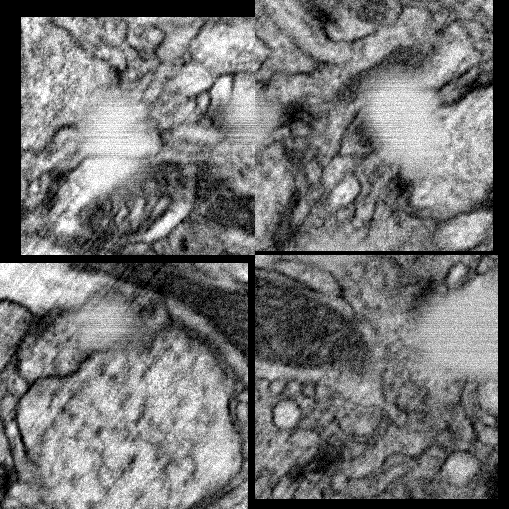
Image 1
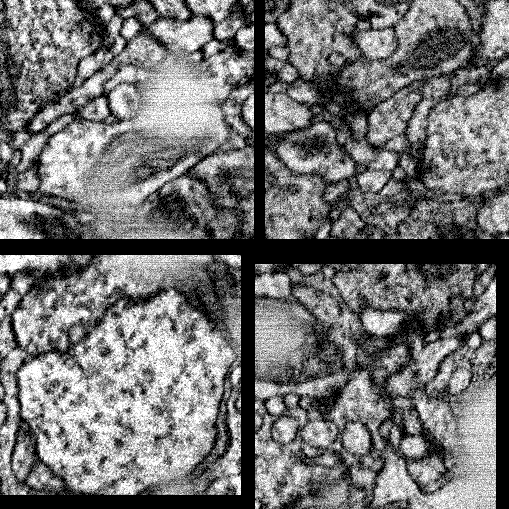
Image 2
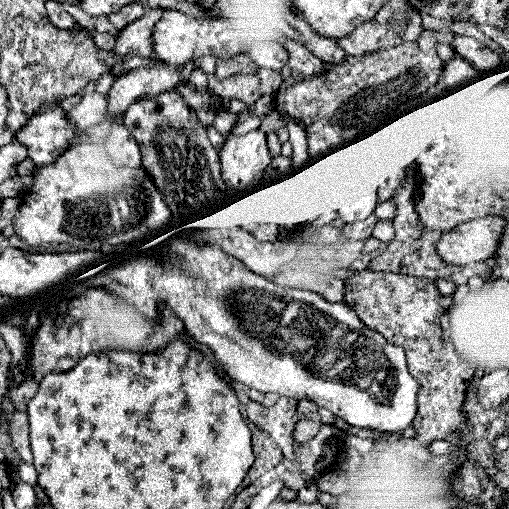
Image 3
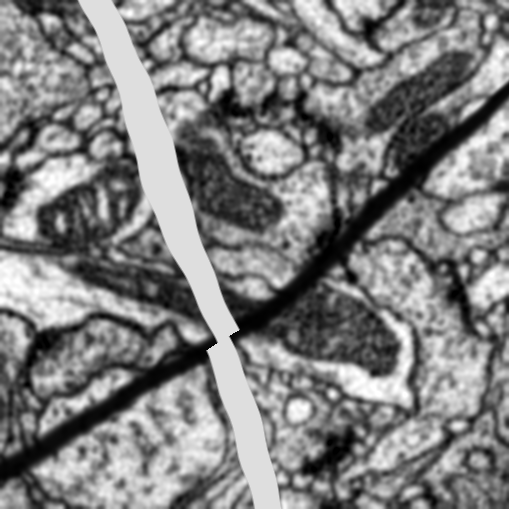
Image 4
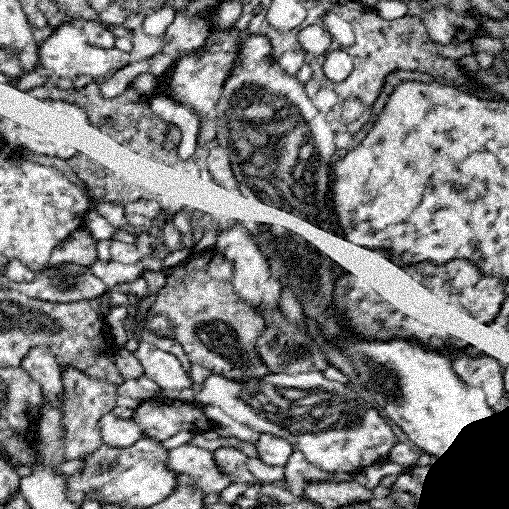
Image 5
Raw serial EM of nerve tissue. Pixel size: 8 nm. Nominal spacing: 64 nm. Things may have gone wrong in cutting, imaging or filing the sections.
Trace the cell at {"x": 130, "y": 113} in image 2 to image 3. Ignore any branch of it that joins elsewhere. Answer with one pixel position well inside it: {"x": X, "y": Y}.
{"x": 122, "y": 149}

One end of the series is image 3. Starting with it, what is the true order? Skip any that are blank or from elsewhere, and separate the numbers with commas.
3, 4, 1, 5, 2

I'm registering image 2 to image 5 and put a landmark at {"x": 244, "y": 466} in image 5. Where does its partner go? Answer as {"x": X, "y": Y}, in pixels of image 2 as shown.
{"x": 134, "y": 70}

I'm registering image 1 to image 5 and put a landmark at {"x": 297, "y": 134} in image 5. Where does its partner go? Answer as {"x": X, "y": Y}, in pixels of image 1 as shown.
{"x": 280, "y": 354}

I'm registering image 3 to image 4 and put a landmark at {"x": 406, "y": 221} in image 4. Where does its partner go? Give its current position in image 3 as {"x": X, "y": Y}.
{"x": 410, "y": 250}

